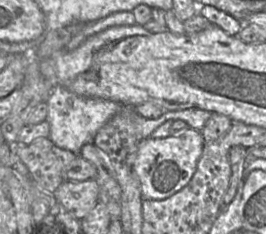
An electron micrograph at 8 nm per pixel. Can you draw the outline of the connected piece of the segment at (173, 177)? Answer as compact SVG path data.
M194 129L180 130L166 138L147 138L139 144L133 165L144 199L163 200L182 188L192 179L197 163L202 155L205 142L201 131Z

